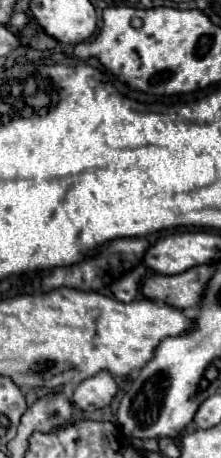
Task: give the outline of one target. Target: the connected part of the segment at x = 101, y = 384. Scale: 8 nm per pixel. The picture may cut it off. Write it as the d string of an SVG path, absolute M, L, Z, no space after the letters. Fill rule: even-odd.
M98 372L92 378L86 378L82 384L78 384L78 388L74 390L72 402L76 404L76 408L84 410L84 412L92 412L98 408L104 408L112 402L112 398L116 396L118 386L112 378L110 372Z

